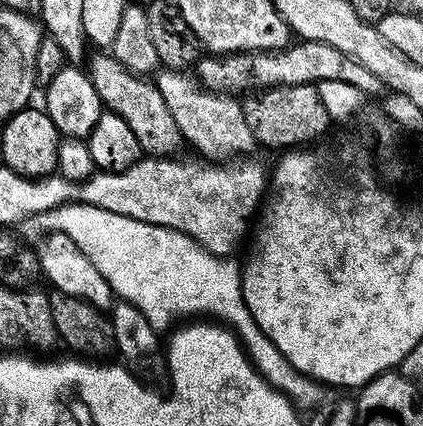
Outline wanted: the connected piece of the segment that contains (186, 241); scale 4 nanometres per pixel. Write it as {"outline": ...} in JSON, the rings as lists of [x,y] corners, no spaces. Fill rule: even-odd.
{"outline":[[[75,202],[53,208],[50,212],[41,213],[36,223],[46,228],[42,230],[68,234],[68,238],[72,238],[72,242],[76,242],[76,246],[88,254],[96,270],[104,274],[115,297],[136,306],[136,310],[148,318],[159,334],[173,329],[187,318],[213,318],[232,329],[261,376],[275,390],[283,392],[295,406],[309,410],[322,403],[323,385],[295,370],[284,354],[280,354],[272,338],[268,338],[268,334],[256,326],[244,302],[242,274],[237,259],[213,256],[183,232],[140,222],[103,208],[93,208],[90,204]]]}

